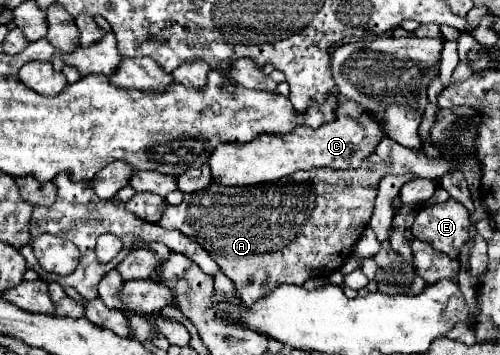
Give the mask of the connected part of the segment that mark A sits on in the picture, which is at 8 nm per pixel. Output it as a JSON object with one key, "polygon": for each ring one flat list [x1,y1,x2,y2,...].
{"polygon":[[384,137,378,143,376,151,368,157,368,161,362,163,360,169,338,171,338,181,336,183,324,181,324,185,320,183,320,193,316,193,314,187,308,183,294,183,294,181,292,183,262,183,262,185,252,185,252,187,224,187,224,185,212,183,210,187,198,193,184,195,178,207,166,205,160,225,164,229,178,229,184,235,192,237,196,243,200,243,204,249,208,249,210,257,220,265,222,273,230,277,234,285,238,287,242,295,242,303,250,307,266,291,278,287,280,283,304,285,308,277,328,277,330,273,340,269,344,261,350,257,356,241,360,239,364,227,368,225,372,217,378,183,384,175,412,173,416,177,440,179,448,171,452,171,452,163,448,163,444,157,428,157,422,149,408,149]]}

